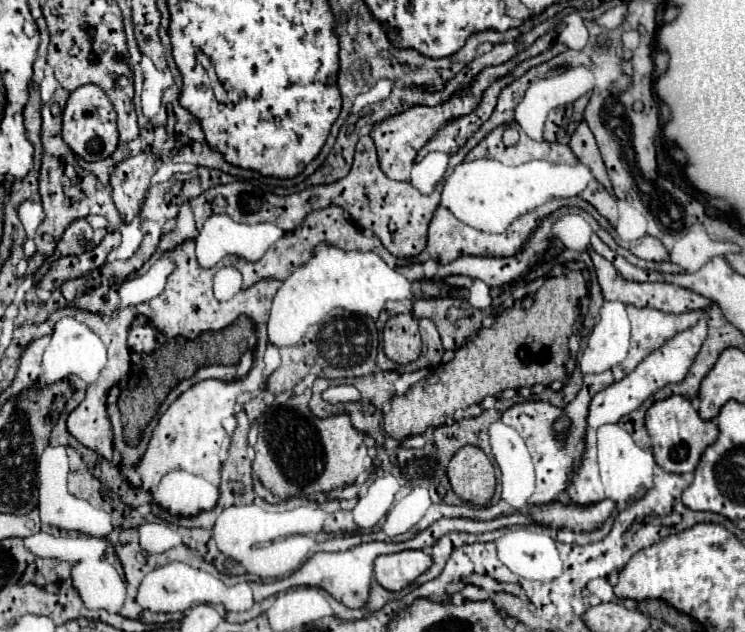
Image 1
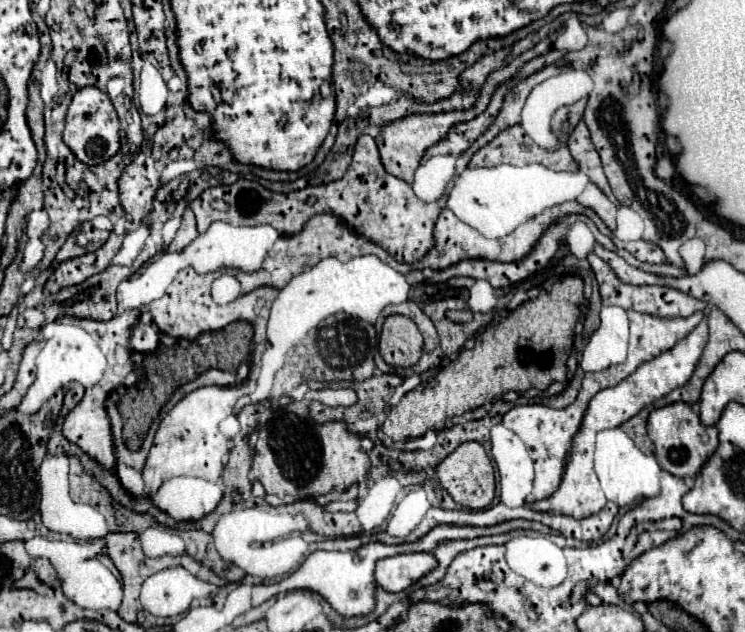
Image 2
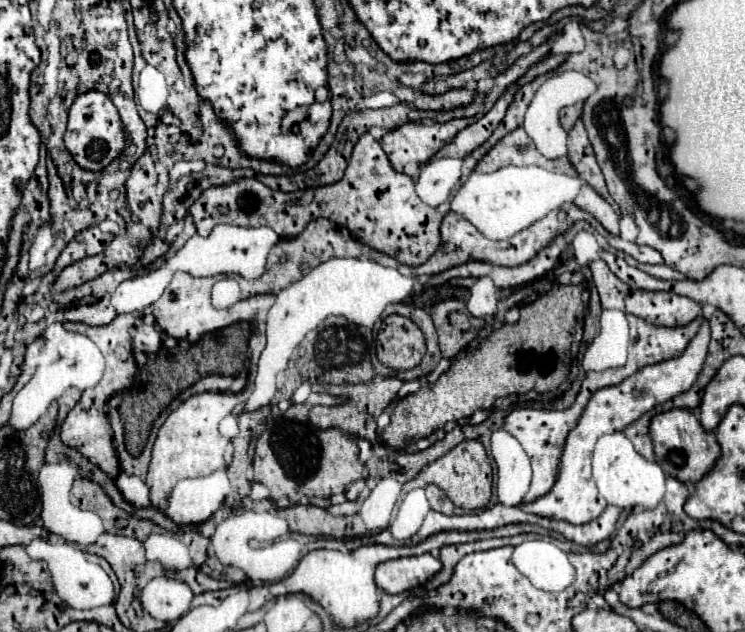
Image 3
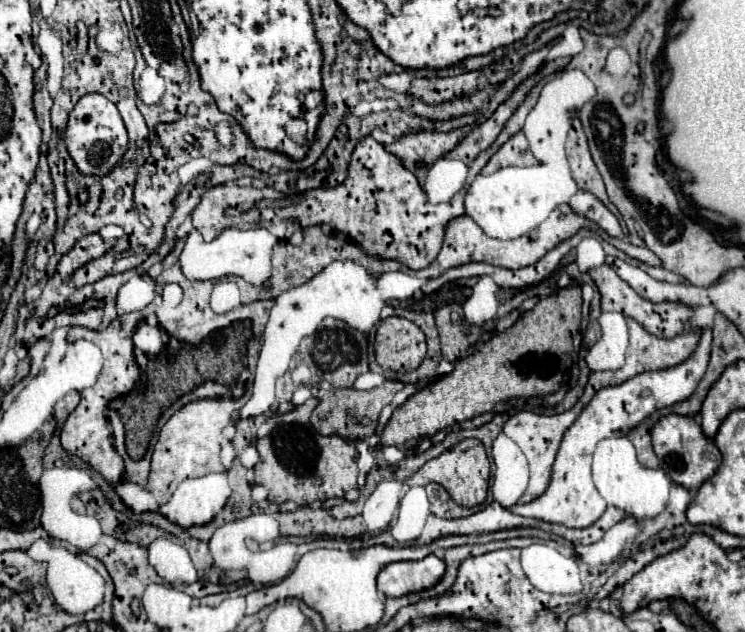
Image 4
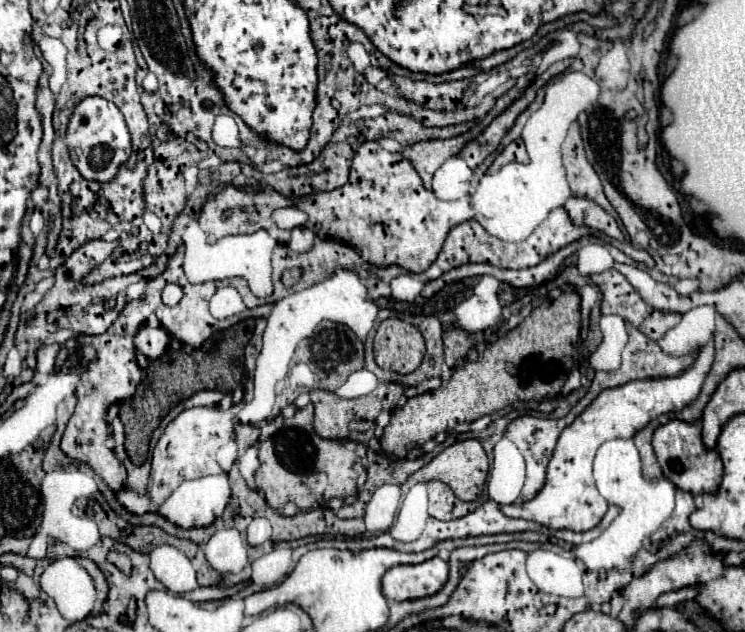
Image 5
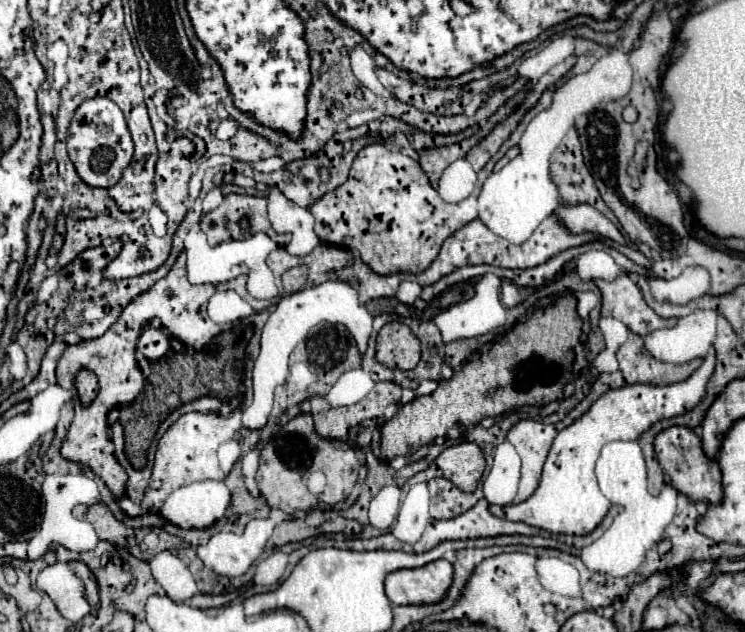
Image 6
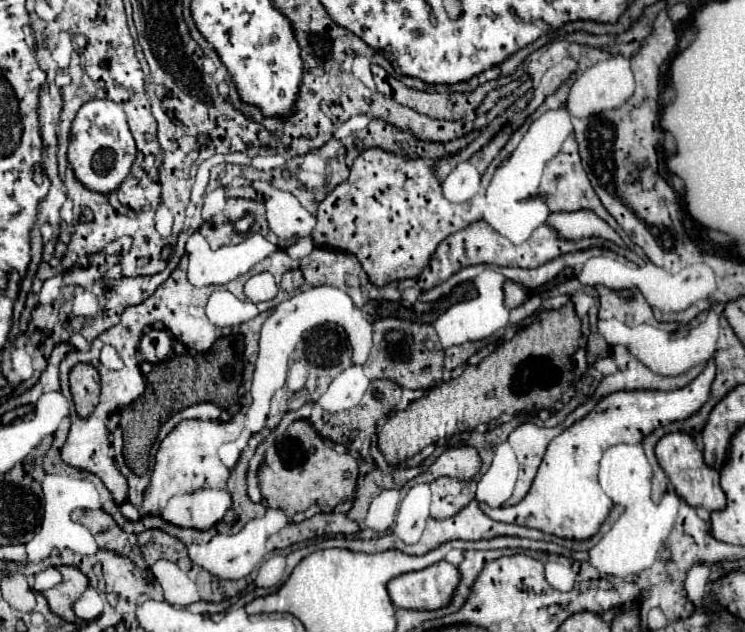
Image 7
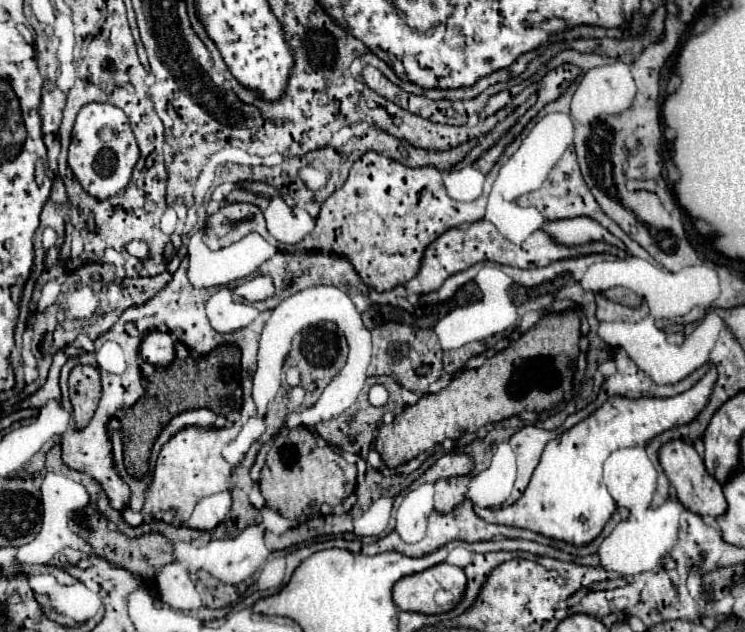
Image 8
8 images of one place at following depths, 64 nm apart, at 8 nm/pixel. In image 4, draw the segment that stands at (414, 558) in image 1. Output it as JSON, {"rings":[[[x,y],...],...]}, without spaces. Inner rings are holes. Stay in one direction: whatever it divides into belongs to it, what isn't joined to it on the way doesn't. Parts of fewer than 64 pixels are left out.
{"rings":[[[434,554],[418,562],[394,562],[378,574],[378,588],[388,598],[428,590],[436,580],[440,580],[440,576],[444,576],[444,568],[444,560]]]}

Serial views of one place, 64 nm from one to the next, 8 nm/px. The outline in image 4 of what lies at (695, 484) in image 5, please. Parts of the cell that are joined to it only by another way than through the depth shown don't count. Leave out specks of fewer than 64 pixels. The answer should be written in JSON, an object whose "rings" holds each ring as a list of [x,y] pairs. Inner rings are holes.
{"rings":[[[670,414],[670,416],[660,418],[660,422],[652,428],[652,446],[660,460],[662,470],[676,484],[680,484],[688,490],[698,490],[708,478],[714,476],[714,472],[718,470],[718,466],[722,462],[720,450],[714,446],[712,440],[708,440],[702,434],[702,428],[698,426],[698,422],[688,416]]]}

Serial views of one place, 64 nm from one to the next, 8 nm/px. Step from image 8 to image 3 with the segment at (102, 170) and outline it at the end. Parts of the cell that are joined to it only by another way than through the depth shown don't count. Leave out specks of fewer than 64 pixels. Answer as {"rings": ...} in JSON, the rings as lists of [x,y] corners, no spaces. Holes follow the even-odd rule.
{"rings":[[[90,90],[86,94],[80,94],[72,108],[70,108],[70,118],[68,118],[68,128],[64,134],[64,144],[68,148],[68,152],[72,154],[72,158],[76,160],[76,164],[80,164],[84,170],[104,170],[114,158],[120,156],[120,152],[126,146],[126,138],[124,138],[124,128],[122,128],[122,120],[118,116],[116,106],[112,104],[112,100],[98,92],[98,90]]]}

